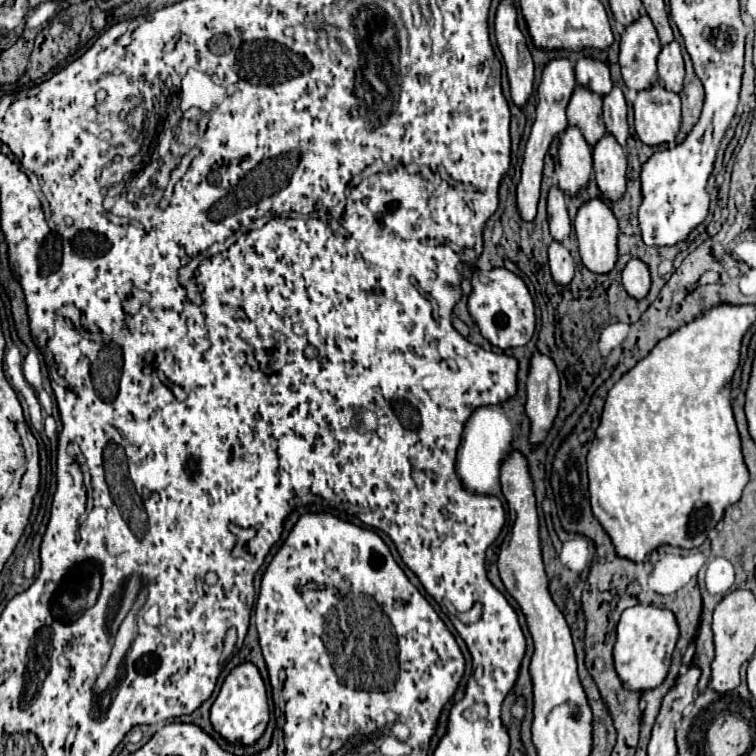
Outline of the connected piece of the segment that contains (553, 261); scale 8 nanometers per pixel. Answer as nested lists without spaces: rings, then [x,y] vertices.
[[[557,240],[551,242],[549,246],[549,266],[551,266],[551,274],[553,280],[557,284],[569,284],[575,272],[575,260],[571,256],[571,252],[559,244]]]

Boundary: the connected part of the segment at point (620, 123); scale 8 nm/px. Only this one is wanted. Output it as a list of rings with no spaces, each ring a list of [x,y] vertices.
[[[613,86],[613,90],[607,96],[603,96],[603,120],[605,120],[607,132],[613,134],[621,146],[625,146],[625,140],[629,136],[627,102],[619,86]]]

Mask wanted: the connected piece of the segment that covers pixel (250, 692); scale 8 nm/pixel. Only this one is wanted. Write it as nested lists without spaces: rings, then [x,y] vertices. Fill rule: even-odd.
[[[251,662],[239,664],[229,672],[217,700],[211,706],[211,724],[231,744],[253,744],[265,732],[267,722],[269,722],[269,704],[265,682],[255,664]]]

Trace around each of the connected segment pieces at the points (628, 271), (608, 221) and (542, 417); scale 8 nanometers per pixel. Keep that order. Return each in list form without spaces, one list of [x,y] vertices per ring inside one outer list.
[[[631,260],[623,268],[623,286],[629,296],[633,298],[645,298],[649,288],[651,288],[651,278],[649,278],[649,268],[641,260]]]
[[[601,196],[589,198],[575,216],[575,234],[583,264],[597,274],[609,272],[617,260],[617,220]]]
[[[535,352],[527,374],[525,412],[531,420],[531,442],[545,440],[559,408],[559,374],[551,356]]]

